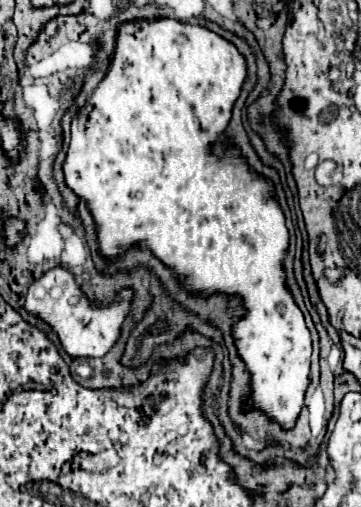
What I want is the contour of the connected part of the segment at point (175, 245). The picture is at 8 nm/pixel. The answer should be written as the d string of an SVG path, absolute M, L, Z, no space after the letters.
M156 20L156 22L126 22L118 30L116 38L116 54L114 62L110 66L110 72L104 76L97 89L93 92L92 100L88 100L85 106L79 110L72 120L72 142L64 160L64 176L66 184L80 196L86 198L88 208L94 216L94 222L98 226L98 242L100 250L106 258L114 258L124 254L128 248L134 244L144 244L150 248L166 266L174 268L176 274L182 278L188 290L198 292L198 294L212 294L212 292L226 292L226 294L240 294L244 300L244 306L248 314L236 324L234 328L234 338L238 344L238 352L242 360L246 362L248 372L252 372L252 406L260 408L266 412L270 418L278 420L284 428L292 428L302 400L304 392L310 382L310 354L312 354L312 340L310 332L304 324L304 316L296 302L292 300L292 294L284 288L284 270L282 270L282 258L288 248L288 228L284 224L284 214L276 200L272 198L272 184L268 180L262 180L258 174L248 170L246 160L240 156L238 150L228 150L226 144L220 140L220 134L230 122L230 112L234 106L234 100L242 88L242 82L246 78L246 64L242 54L220 38L218 34L212 34L210 30L202 26L192 26L192 24L182 24L178 20Z

